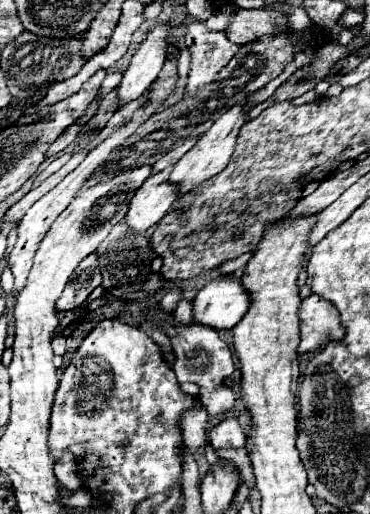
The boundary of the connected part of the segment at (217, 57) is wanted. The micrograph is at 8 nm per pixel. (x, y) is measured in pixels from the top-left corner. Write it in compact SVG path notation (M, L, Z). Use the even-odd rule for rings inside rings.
M195 21L185 27L183 43L191 49L187 95L193 95L197 89L209 85L209 81L213 81L213 77L217 77L217 73L237 53L237 45L231 43L223 31L215 33L207 29L203 21Z

